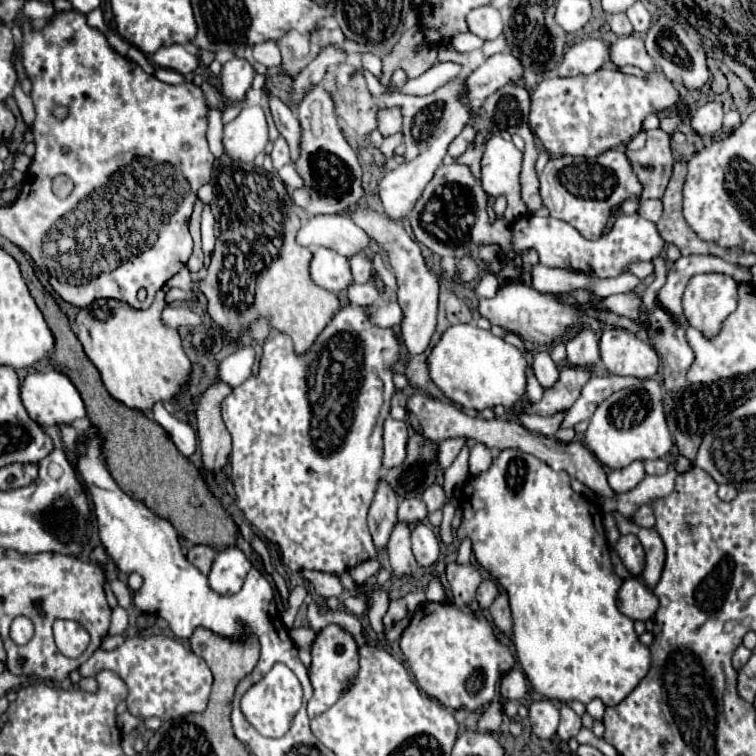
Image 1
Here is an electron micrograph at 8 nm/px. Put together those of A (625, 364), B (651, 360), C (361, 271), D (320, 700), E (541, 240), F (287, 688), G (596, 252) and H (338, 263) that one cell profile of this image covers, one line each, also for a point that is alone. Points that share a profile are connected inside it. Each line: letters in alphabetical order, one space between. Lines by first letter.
A B
C
D
E G
F
H

